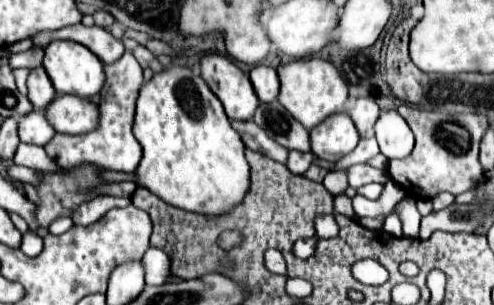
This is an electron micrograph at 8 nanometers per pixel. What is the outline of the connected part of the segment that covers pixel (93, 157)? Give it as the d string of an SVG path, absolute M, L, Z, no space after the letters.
M125 50L121 60L105 66L105 86L101 88L97 130L91 130L91 134L77 134L77 136L55 134L51 142L43 146L47 156L65 170L79 168L81 164L93 164L105 170L133 172L141 160L141 146L131 132L135 118L135 100L141 86L143 86L143 70L139 62L133 58L133 52Z

